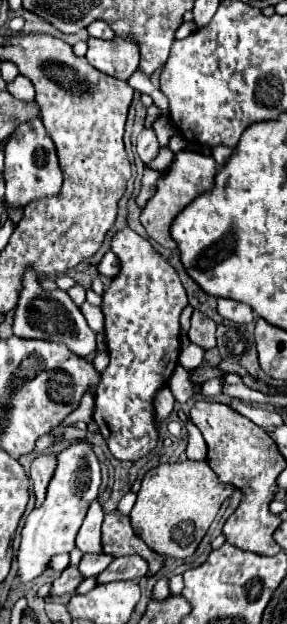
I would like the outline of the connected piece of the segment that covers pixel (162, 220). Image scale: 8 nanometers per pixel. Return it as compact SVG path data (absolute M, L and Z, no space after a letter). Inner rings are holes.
M181 150L181 152L177 152L175 158L173 158L173 162L161 172L161 178L157 180L155 194L151 196L151 200L147 202L147 206L141 210L141 224L143 224L145 232L149 234L149 238L153 238L155 242L159 242L163 248L177 250L177 244L169 236L169 226L175 220L175 216L189 202L193 202L199 194L211 190L215 172L217 172L217 164L215 164L215 160L211 156L205 156L201 152L193 152L193 150Z

